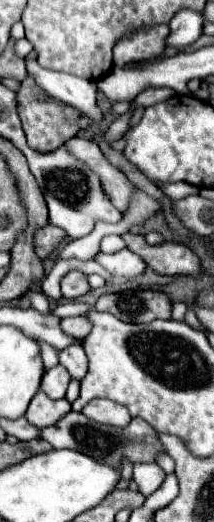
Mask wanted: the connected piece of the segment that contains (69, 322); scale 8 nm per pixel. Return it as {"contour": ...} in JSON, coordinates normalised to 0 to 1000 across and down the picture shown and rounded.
{"contour":[[[341,605],[341,609],[294,609],[285,613],[285,632],[304,632],[304,640],[341,644],[350,651],[397,648],[397,640],[416,640],[425,621],[397,605]]]}

